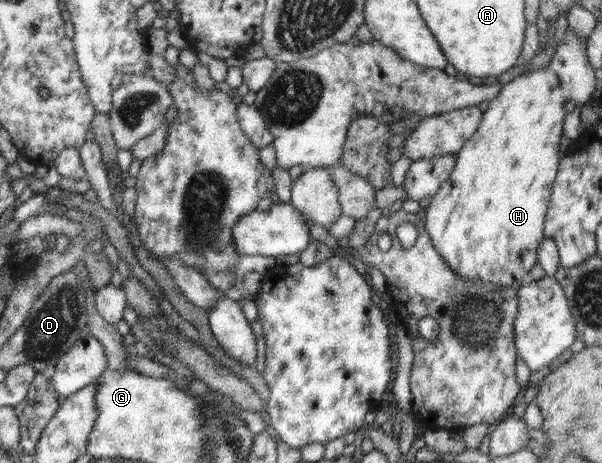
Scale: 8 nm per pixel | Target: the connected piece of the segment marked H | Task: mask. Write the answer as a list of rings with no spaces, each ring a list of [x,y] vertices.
[[[540,68],[540,70],[530,70],[527,74],[522,74],[514,78],[510,82],[504,84],[498,95],[489,101],[488,109],[483,113],[482,121],[470,137],[462,146],[462,149],[456,155],[456,161],[453,170],[450,172],[450,177],[441,185],[441,188],[432,196],[432,201],[425,208],[426,216],[425,228],[430,236],[432,246],[436,248],[438,254],[442,256],[442,260],[446,262],[446,266],[456,272],[458,276],[462,276],[464,280],[478,280],[478,282],[488,282],[494,286],[519,286],[528,275],[531,269],[537,263],[537,251],[540,242],[545,238],[543,227],[545,215],[550,203],[551,189],[554,185],[554,180],[562,158],[558,154],[560,139],[562,139],[562,125],[564,116],[567,114],[564,109],[564,101],[568,100],[560,88],[560,80],[556,77],[555,71],[549,68]]]

